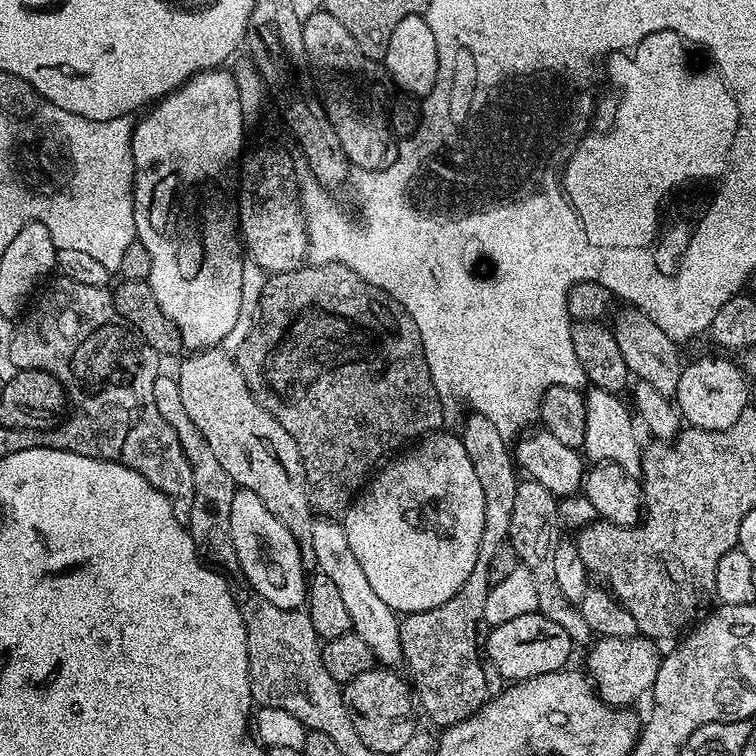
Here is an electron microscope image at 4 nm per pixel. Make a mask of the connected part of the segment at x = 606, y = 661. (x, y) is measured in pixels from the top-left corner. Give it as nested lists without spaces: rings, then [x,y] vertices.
[[[643,634],[634,636],[605,636],[590,647],[584,666],[596,693],[604,704],[615,708],[630,706],[651,691],[662,659],[659,643]]]

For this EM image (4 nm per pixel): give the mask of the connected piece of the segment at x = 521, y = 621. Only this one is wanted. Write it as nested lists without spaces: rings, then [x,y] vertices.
[[[539,610],[530,614],[522,614],[518,618],[510,618],[510,622],[491,625],[487,629],[486,639],[482,644],[486,660],[504,682],[529,680],[538,678],[538,674],[550,674],[569,667],[568,659],[572,656],[574,645],[570,634],[558,626],[558,622],[550,622]]]

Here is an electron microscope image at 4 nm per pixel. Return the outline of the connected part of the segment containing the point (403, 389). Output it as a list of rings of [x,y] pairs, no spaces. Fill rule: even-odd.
[[[309,263],[292,272],[277,272],[269,275],[264,282],[260,307],[254,323],[256,325],[249,330],[248,337],[240,344],[240,349],[234,352],[236,365],[242,370],[242,378],[246,378],[246,386],[250,390],[250,394],[254,394],[257,402],[284,427],[286,434],[290,434],[290,438],[294,438],[294,442],[302,454],[302,462],[308,479],[308,493],[312,495],[312,507],[321,517],[343,517],[344,513],[348,511],[348,507],[352,505],[352,501],[365,487],[366,481],[373,475],[374,469],[385,459],[383,456],[387,452],[393,451],[392,453],[395,453],[405,447],[403,444],[407,440],[419,441],[445,427],[444,408],[446,408],[446,404],[436,393],[434,382],[430,378],[422,338],[418,334],[418,326],[414,326],[414,318],[410,318],[408,311],[397,300],[393,300],[390,294],[386,294],[378,286],[366,282],[361,276],[354,274],[354,270],[341,264]]]

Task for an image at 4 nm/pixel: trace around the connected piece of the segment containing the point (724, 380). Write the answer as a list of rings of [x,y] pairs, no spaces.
[[[704,356],[693,364],[683,365],[674,403],[685,425],[702,430],[726,430],[726,426],[734,426],[734,422],[738,422],[750,400],[749,381],[737,365],[736,368],[730,361],[719,360],[716,356]]]

